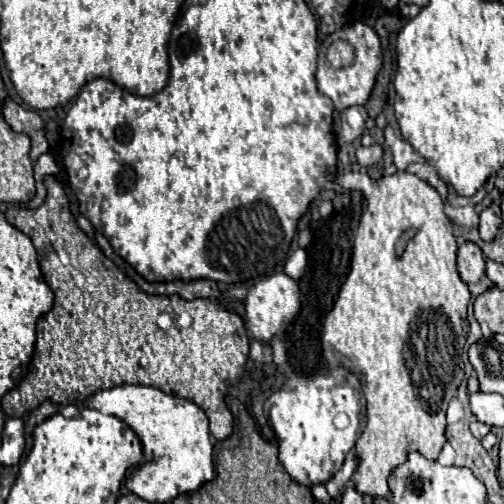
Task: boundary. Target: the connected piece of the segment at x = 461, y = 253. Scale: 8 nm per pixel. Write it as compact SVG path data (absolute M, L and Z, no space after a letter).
M464 242L458 248L458 272L460 272L460 278L468 284L478 282L484 276L486 262L478 244Z

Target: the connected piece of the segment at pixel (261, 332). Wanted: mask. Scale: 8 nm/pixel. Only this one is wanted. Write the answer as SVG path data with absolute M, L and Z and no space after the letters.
M274 272L266 278L262 278L260 282L256 282L248 294L246 294L246 326L252 332L252 336L256 340L262 342L270 342L270 338L274 334L282 334L286 330L286 326L292 322L292 318L298 314L300 310L300 292L298 292L298 284L286 276L284 272Z

